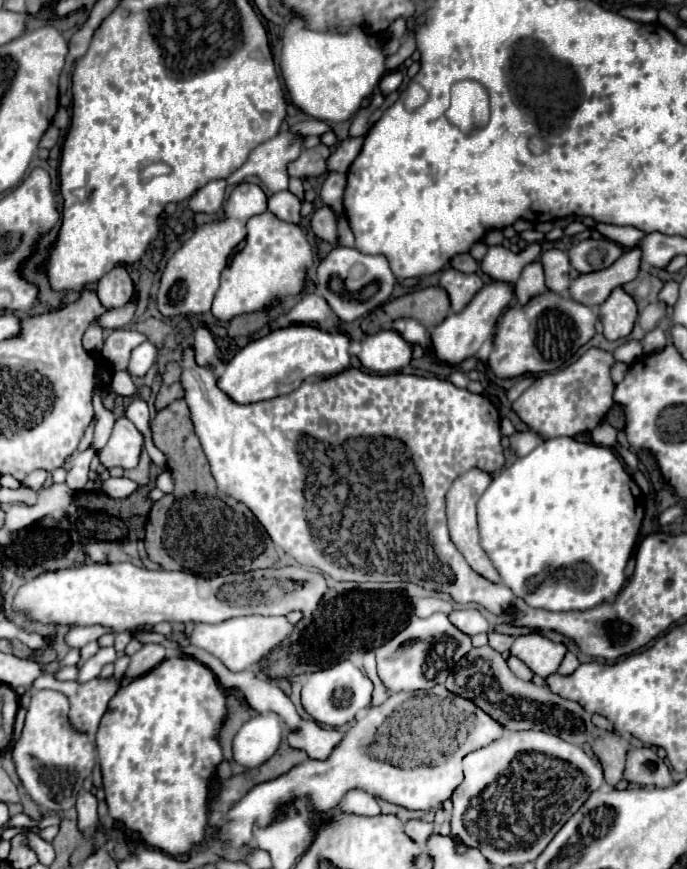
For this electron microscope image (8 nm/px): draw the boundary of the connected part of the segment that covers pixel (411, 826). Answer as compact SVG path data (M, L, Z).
M409 820L405 824L405 834L415 840L417 844L425 842L433 832L433 824L427 824L427 822L421 822L421 820Z

